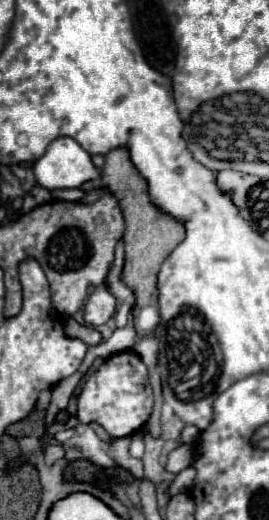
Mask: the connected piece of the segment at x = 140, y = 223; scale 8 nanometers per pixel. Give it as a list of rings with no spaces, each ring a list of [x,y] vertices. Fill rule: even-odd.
[[[115,148],[109,154],[105,154],[105,164],[101,168],[101,180],[103,184],[99,190],[91,190],[81,202],[95,202],[105,190],[113,192],[119,200],[119,206],[123,208],[125,216],[125,268],[123,268],[123,280],[125,284],[135,292],[137,298],[137,308],[141,310],[145,306],[153,306],[157,302],[159,290],[157,290],[157,274],[165,258],[179,246],[185,238],[185,226],[181,220],[173,218],[171,214],[163,212],[157,204],[151,202],[147,182],[135,168],[135,164],[129,158],[127,148]]]

